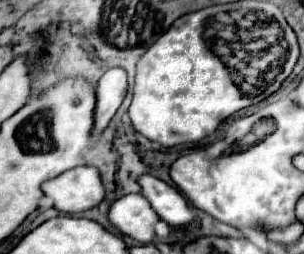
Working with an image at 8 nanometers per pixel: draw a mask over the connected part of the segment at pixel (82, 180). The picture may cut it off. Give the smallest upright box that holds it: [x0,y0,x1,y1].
[42,166,104,214]

